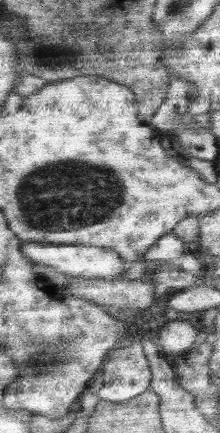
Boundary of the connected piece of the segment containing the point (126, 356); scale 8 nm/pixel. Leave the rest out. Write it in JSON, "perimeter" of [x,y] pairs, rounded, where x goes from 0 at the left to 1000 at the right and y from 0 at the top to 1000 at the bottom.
{"perimeter":[[[645,785],[518,806],[473,838],[477,885],[450,903],[459,921],[582,926],[686,898],[695,852]]]}

